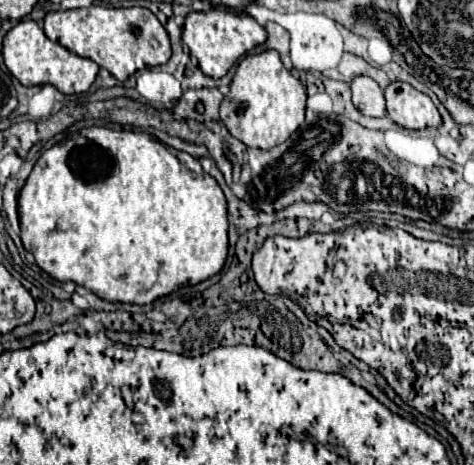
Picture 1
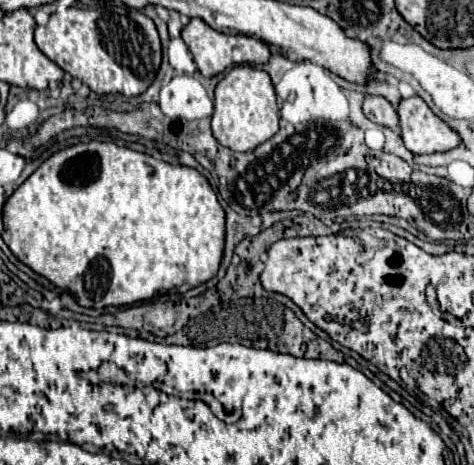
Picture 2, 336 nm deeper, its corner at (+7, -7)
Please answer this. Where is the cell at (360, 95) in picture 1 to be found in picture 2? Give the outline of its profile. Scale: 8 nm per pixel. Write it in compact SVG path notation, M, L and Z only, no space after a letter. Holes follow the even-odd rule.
M366 95L364 99L364 115L384 127L390 129L398 129L398 113L396 107L392 103L388 103L384 97L376 97L376 95Z

